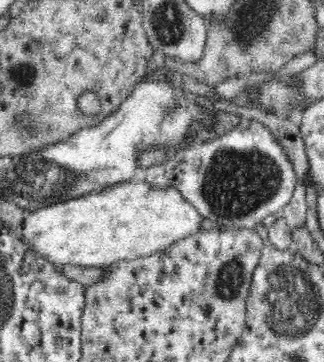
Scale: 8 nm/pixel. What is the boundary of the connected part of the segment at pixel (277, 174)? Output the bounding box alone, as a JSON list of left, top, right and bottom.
[144,119,298,229]

